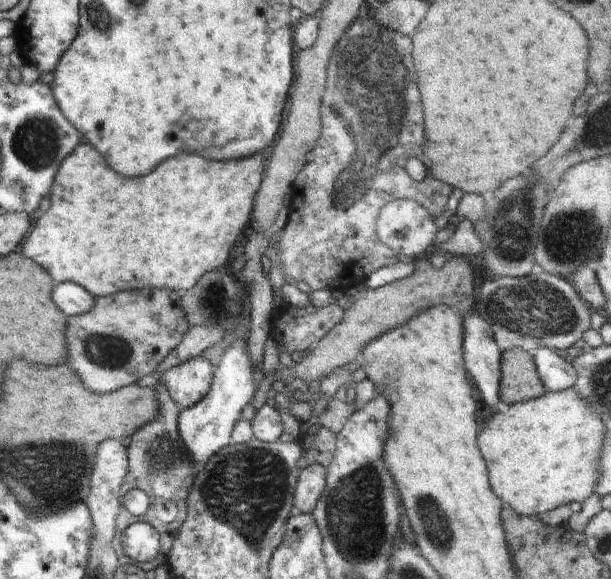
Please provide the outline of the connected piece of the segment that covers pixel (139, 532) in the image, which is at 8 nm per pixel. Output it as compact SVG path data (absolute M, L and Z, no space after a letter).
M135 521L120 539L124 552L136 563L148 562L158 554L159 533L147 522Z

